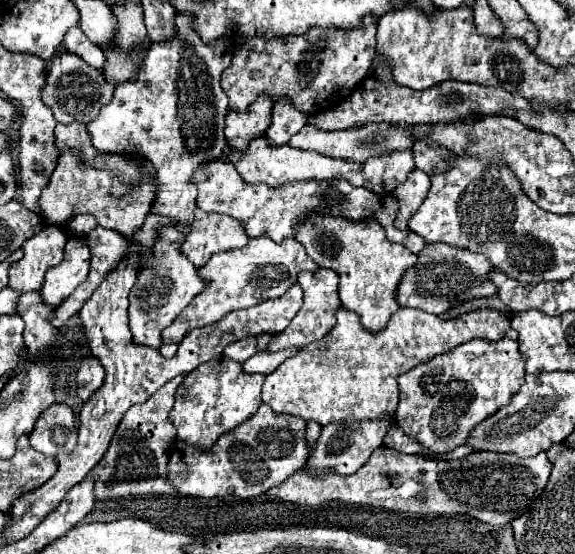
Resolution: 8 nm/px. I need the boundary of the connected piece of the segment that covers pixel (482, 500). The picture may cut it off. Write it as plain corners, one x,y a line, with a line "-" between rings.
380,447
380,451
374,451
368,463
364,463
364,467
352,475
328,473
322,477
310,477
300,469
278,487
272,487
268,495
304,507
316,507
324,501
342,501
384,507
402,513
464,513
478,521
502,527
528,511
532,501
542,493
550,477
550,469
552,463
544,451
528,459
500,455
494,451
474,451
462,459
434,461

